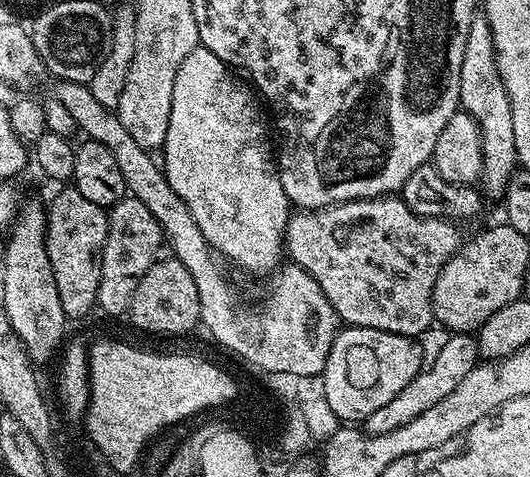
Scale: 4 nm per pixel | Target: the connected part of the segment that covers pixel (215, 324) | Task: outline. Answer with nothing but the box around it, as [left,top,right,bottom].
[53,80,340,376]

